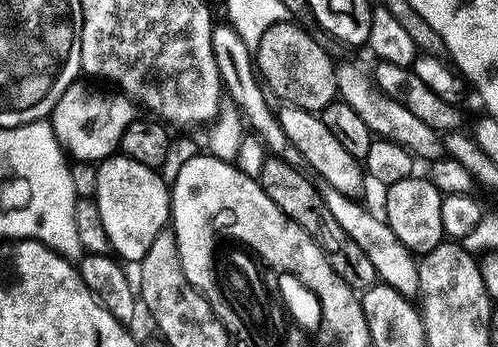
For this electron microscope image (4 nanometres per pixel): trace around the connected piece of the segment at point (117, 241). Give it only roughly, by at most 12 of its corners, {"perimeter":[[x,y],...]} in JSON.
{"perimeter":[[113,154],[96,164],[94,199],[109,249],[146,258],[169,227],[170,185]]}

